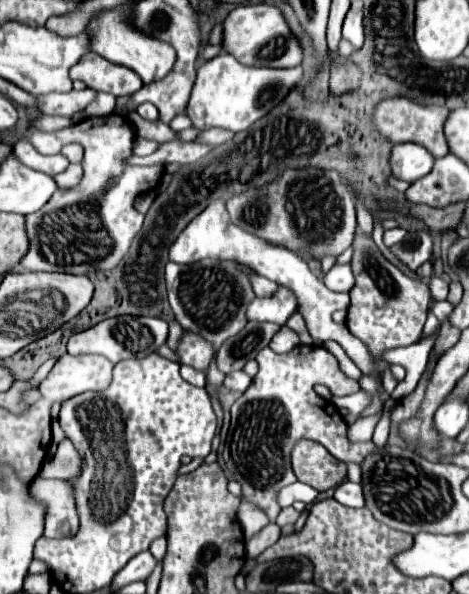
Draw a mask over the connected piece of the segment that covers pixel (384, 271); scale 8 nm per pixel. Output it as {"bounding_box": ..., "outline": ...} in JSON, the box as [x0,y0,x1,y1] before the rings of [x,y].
{"bounding_box":[346,238,430,418],"outline":[[[354,238],[354,256],[352,256],[352,268],[354,268],[354,278],[356,284],[350,290],[350,308],[348,308],[348,318],[346,326],[348,330],[360,338],[366,348],[370,350],[370,356],[374,358],[376,372],[372,374],[362,374],[360,386],[362,390],[370,396],[370,406],[362,412],[360,418],[368,418],[378,414],[384,404],[380,399],[380,387],[385,370],[390,366],[388,362],[382,360],[382,354],[386,350],[394,350],[398,346],[410,346],[420,340],[424,322],[426,322],[426,310],[430,302],[430,290],[426,284],[412,280],[404,276],[396,266],[392,266],[376,248],[372,238]]]}

